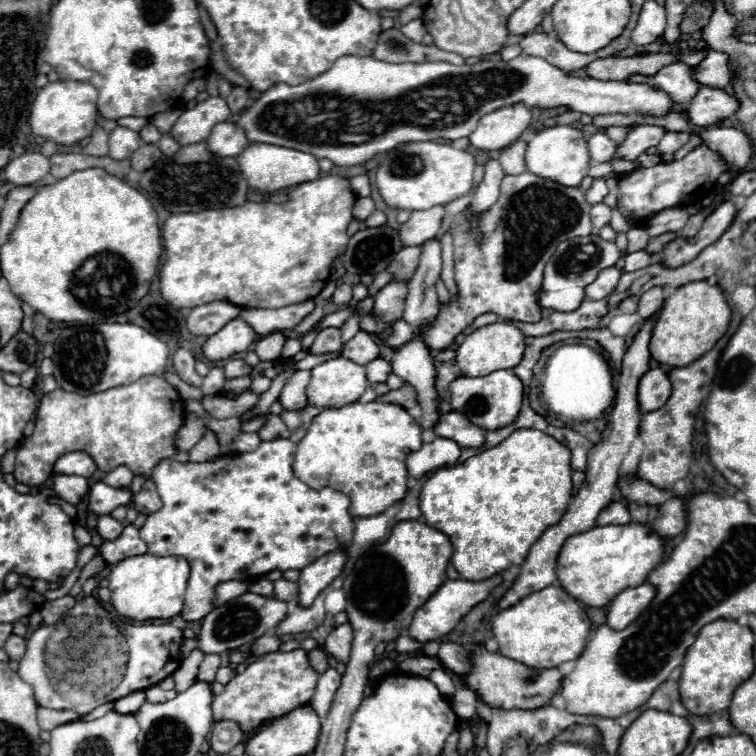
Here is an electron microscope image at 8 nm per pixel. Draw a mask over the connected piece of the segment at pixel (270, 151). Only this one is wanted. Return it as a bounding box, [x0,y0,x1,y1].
[238,144,320,194]

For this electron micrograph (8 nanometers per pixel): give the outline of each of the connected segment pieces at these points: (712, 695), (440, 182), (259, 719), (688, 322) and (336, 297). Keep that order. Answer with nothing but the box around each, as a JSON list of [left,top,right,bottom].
[[678,620,754,718],[376,142,476,210],[212,650,318,734],[650,280,732,368],[332,284,352,306]]

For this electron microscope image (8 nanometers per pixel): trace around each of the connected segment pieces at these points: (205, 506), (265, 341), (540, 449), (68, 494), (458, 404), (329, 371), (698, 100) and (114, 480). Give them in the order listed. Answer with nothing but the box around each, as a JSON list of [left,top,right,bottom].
[[140,438,354,622],[254,332,286,362],[420,430,572,580],[54,474,88,504],[450,370,524,430],[308,356,368,408],[686,88,738,128],[104,466,134,488]]

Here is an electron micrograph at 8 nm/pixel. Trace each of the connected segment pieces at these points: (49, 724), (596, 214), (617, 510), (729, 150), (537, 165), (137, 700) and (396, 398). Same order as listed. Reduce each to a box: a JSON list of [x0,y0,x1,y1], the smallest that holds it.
[[38,708,68,730],[590,204,612,230],[598,502,630,524],[698,126,752,172],[526,126,590,186],[114,690,146,714],[378,384,418,410]]

